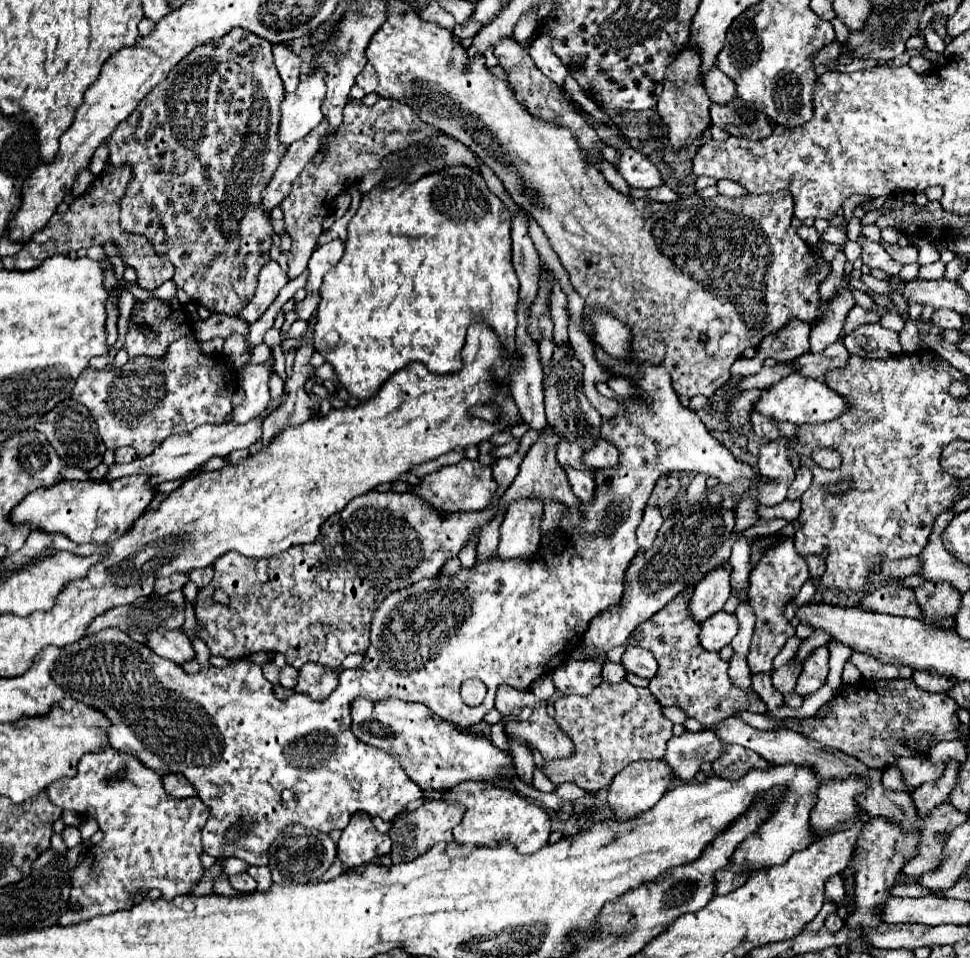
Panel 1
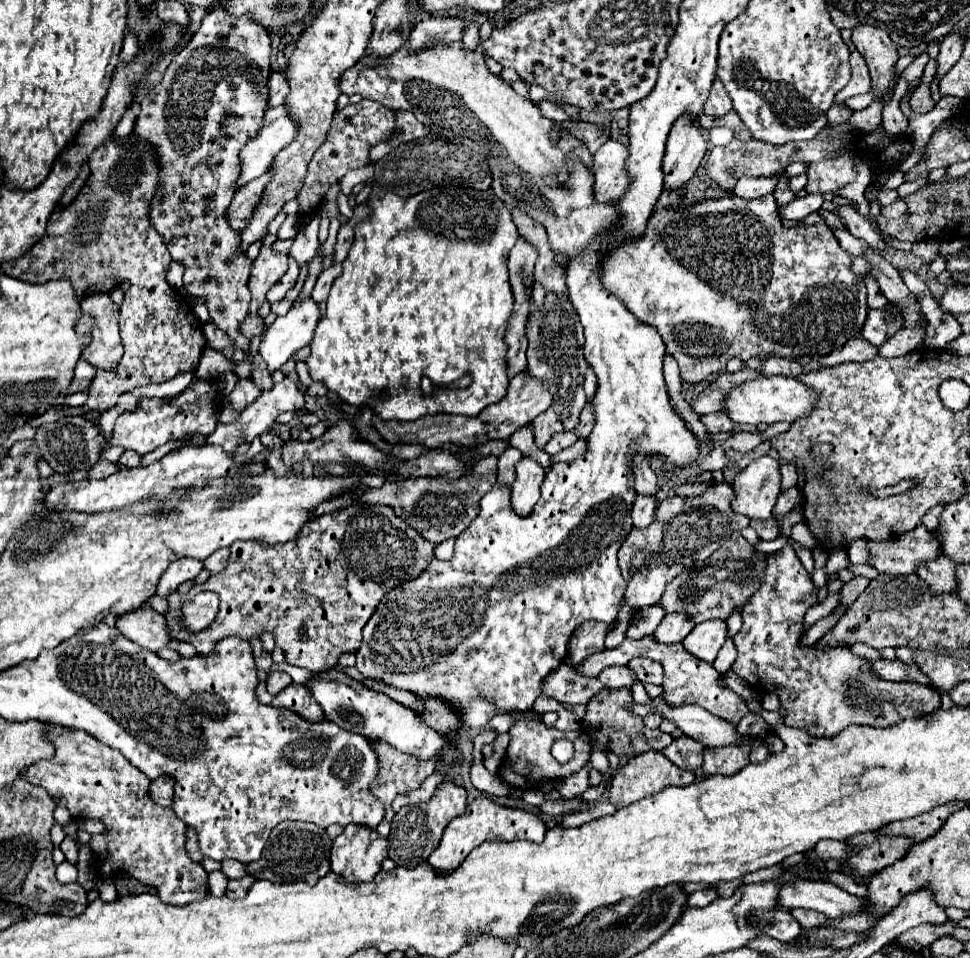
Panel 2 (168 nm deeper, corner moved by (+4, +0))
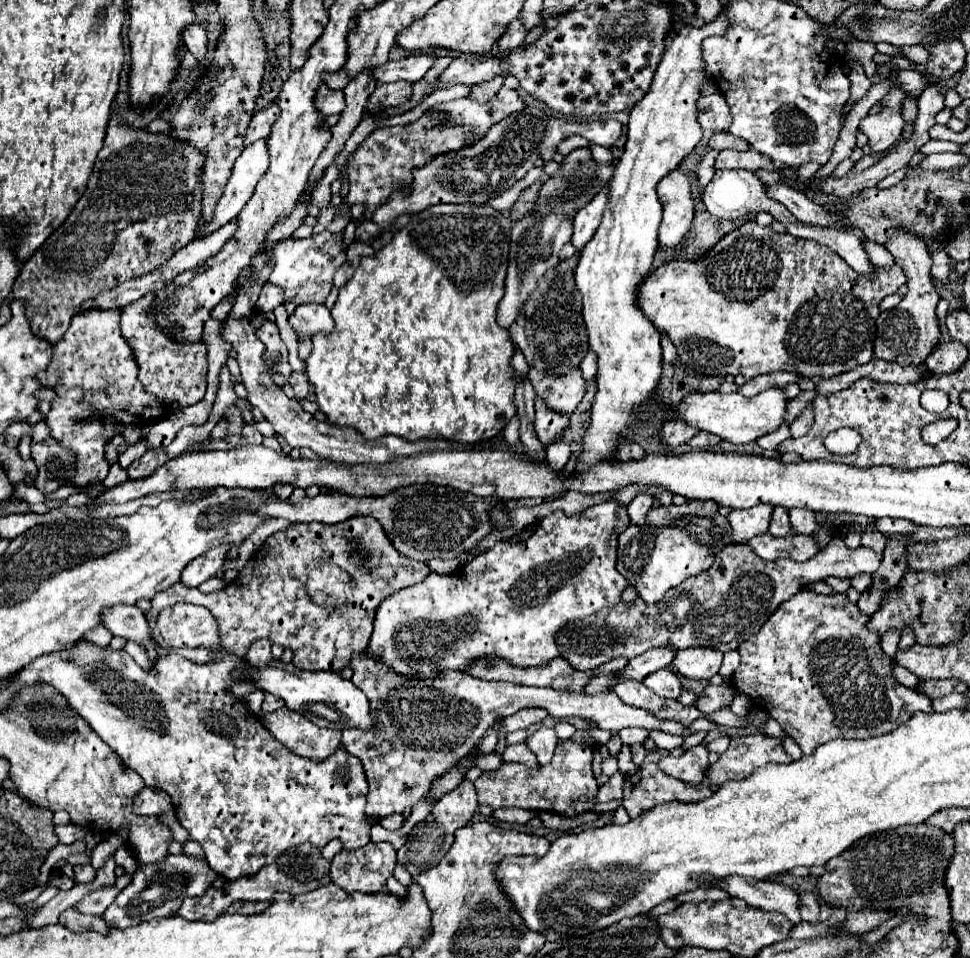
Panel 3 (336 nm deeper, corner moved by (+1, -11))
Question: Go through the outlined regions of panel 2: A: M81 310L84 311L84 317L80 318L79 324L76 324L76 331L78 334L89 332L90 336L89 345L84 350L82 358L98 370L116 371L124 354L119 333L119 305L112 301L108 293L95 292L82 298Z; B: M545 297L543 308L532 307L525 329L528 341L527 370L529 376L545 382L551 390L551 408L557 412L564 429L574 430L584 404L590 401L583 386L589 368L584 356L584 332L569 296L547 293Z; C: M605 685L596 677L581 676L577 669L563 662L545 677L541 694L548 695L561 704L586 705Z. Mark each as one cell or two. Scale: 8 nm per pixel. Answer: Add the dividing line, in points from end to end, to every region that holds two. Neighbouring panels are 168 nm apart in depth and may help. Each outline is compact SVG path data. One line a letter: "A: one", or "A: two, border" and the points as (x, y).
A: one
B: one
C: one

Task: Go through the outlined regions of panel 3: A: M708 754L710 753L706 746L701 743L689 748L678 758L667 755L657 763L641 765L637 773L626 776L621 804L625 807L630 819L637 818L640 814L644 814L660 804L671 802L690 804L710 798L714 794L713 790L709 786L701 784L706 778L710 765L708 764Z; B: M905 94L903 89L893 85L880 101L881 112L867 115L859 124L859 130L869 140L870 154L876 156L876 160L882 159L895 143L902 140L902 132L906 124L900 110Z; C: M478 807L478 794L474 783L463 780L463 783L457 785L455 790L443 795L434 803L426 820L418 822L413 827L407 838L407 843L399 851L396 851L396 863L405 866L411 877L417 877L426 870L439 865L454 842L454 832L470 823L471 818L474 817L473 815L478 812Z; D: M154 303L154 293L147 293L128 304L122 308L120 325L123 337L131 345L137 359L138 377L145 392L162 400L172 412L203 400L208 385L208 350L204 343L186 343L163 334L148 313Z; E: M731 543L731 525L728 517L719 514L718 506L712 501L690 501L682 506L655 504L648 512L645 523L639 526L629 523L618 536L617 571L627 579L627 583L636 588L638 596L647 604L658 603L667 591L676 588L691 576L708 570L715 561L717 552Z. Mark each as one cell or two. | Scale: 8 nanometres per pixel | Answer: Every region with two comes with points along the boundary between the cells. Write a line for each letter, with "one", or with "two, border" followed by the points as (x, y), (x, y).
A: two, border (656, 763), (668, 775), (687, 783), (700, 783)
B: one
C: one
D: one
E: one

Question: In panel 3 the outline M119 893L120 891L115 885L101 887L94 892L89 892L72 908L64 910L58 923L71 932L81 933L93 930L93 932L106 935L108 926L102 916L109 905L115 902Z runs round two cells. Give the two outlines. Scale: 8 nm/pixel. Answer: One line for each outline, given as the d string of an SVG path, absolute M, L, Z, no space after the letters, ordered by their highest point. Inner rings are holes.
M115 885L101 887L94 890L94 892L89 892L79 902L76 902L72 908L81 914L103 916L103 913L106 912L109 905L115 902L119 893L120 891Z
M74 908L64 910L59 917L59 924L71 932L81 933L87 930L93 930L106 935L108 933L108 926L103 920L102 916L81 914L76 912Z

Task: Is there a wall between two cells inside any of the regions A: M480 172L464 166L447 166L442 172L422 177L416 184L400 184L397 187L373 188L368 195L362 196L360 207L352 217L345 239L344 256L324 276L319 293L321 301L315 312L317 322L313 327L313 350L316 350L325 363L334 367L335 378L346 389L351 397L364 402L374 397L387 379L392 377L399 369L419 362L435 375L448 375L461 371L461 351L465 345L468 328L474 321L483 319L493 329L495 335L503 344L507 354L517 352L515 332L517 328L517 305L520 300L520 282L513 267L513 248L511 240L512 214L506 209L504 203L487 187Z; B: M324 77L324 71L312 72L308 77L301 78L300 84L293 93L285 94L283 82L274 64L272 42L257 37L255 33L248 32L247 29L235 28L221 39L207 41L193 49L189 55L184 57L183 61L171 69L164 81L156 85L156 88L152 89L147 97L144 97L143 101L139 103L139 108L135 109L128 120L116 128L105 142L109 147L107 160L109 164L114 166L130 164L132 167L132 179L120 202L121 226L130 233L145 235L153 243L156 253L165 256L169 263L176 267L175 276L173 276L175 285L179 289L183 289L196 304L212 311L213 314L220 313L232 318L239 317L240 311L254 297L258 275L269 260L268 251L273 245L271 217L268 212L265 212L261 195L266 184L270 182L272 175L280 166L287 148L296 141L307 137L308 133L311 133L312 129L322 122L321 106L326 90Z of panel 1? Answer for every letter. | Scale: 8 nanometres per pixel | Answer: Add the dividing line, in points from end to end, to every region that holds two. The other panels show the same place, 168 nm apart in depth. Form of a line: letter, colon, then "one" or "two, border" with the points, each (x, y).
A: one
B: two, border (285, 94), (279, 104), (276, 139), (286, 148)

